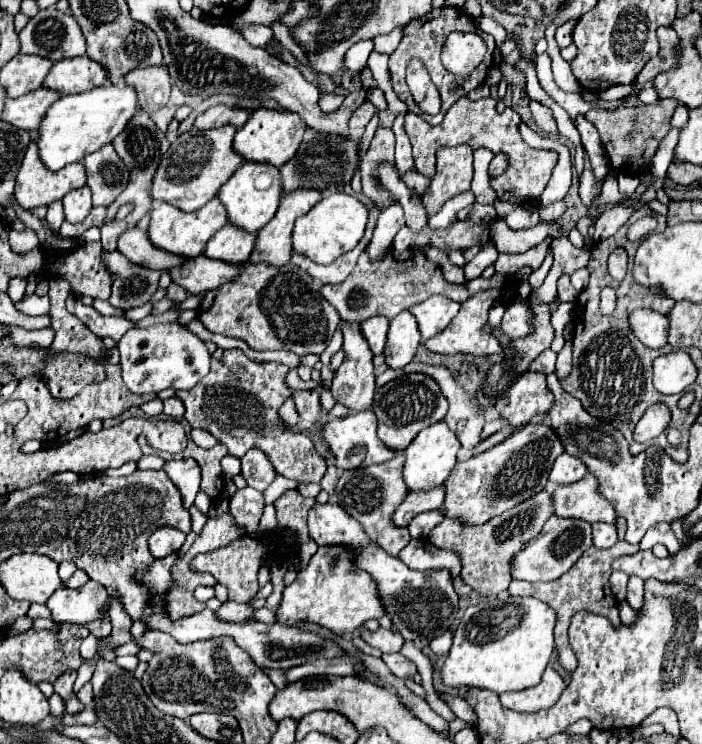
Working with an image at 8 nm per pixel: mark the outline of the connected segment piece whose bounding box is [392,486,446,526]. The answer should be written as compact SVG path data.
M436 486L434 490L420 490L420 492L410 492L406 496L406 500L398 506L396 514L394 514L394 524L396 526L408 526L408 522L420 514L420 512L428 512L434 508L442 506L442 498L446 496L444 486Z

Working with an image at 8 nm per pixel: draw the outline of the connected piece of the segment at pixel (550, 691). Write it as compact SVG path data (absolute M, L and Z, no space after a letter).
M546 668L542 682L538 686L502 694L500 702L502 706L516 712L536 712L554 706L564 690L566 690L566 680L554 668Z

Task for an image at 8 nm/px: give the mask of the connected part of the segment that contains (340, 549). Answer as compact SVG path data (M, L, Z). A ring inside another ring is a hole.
M320 546L308 566L298 572L296 582L284 588L284 598L276 616L284 626L294 626L298 620L316 622L342 636L354 632L372 618L386 616L386 608L382 606L378 584L370 574L354 568L354 554L350 554L346 546Z

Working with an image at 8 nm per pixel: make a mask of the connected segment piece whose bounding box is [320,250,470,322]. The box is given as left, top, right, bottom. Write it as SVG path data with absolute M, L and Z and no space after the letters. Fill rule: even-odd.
M416 250L416 264L412 260L396 262L392 256L370 260L366 254L362 254L358 258L358 264L352 270L350 278L346 278L340 284L324 284L320 288L320 294L340 312L342 320L358 320L358 322L364 322L378 314L382 314L386 318L394 318L400 310L406 310L408 306L416 306L418 302L422 302L434 294L442 294L446 298L452 298L458 302L462 302L470 296L460 286L446 282L440 268L436 264L428 262L426 256L418 250Z

